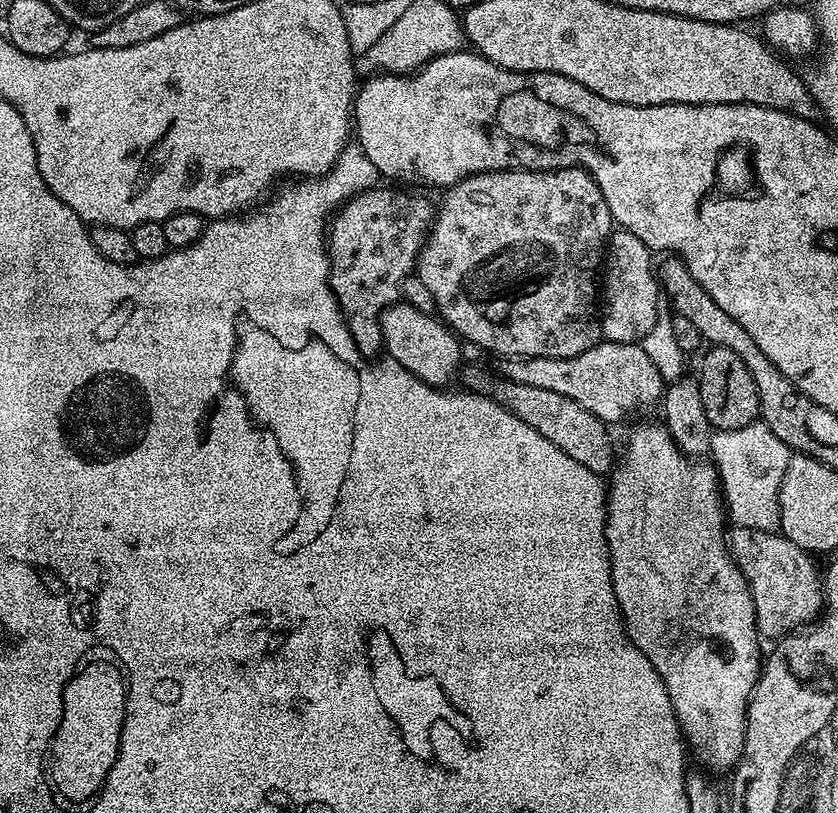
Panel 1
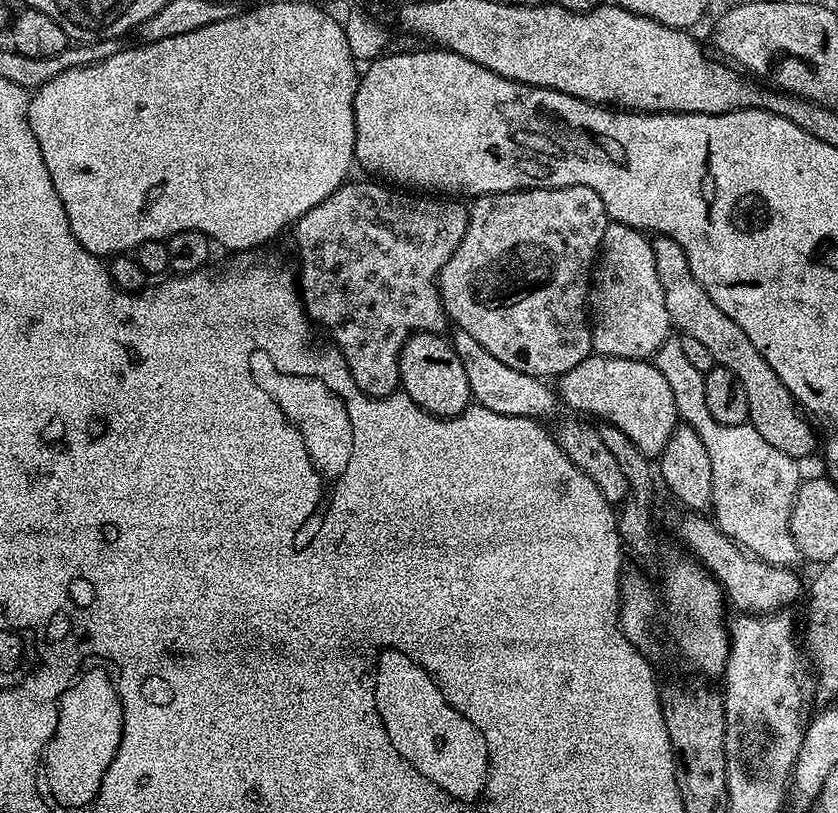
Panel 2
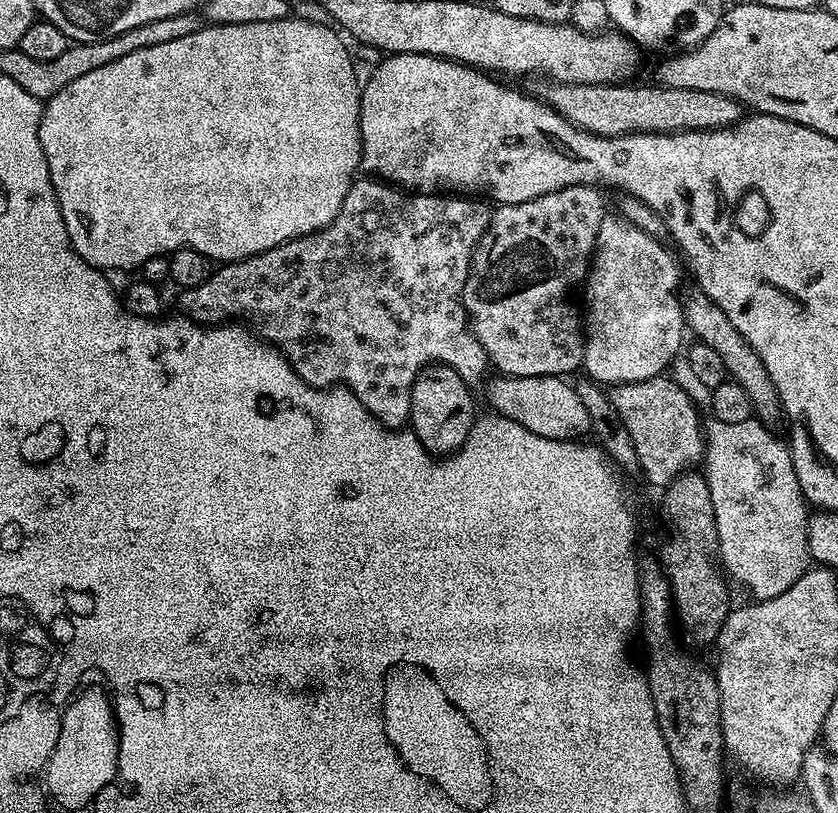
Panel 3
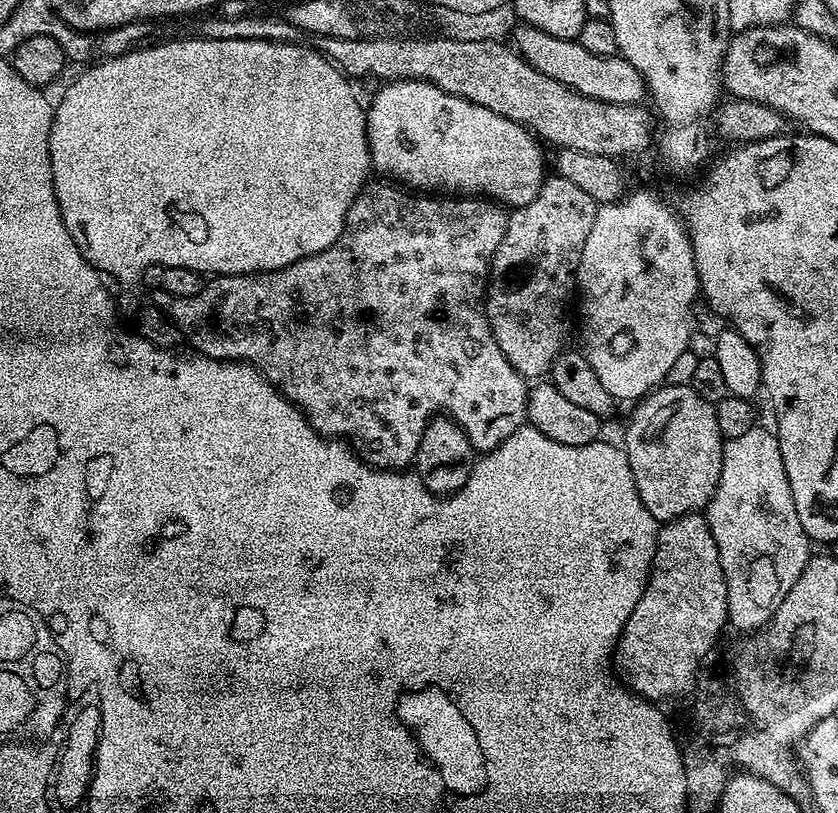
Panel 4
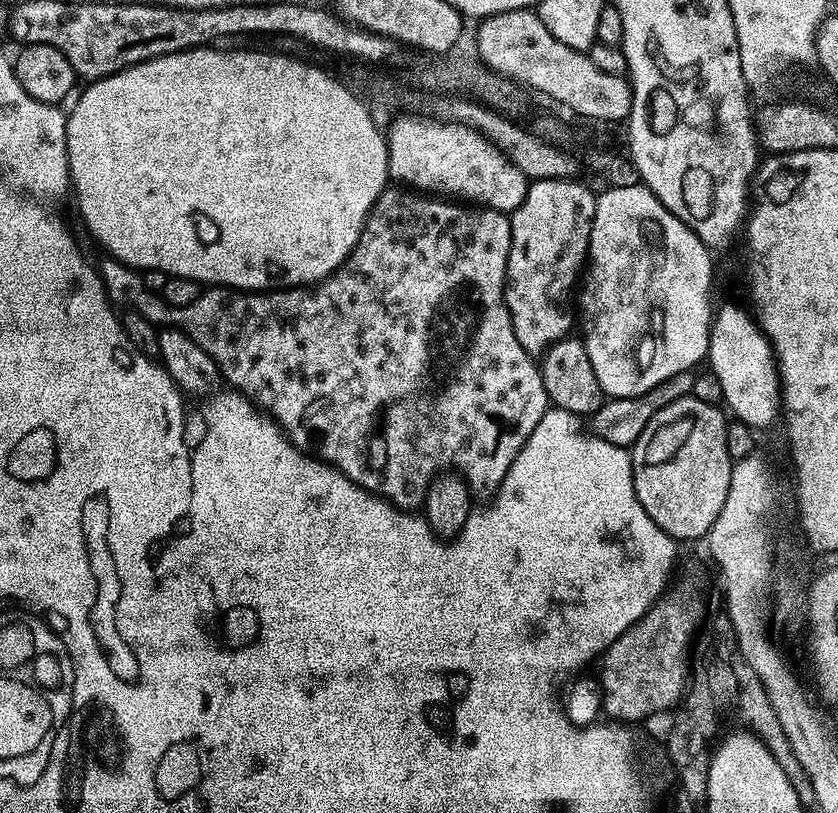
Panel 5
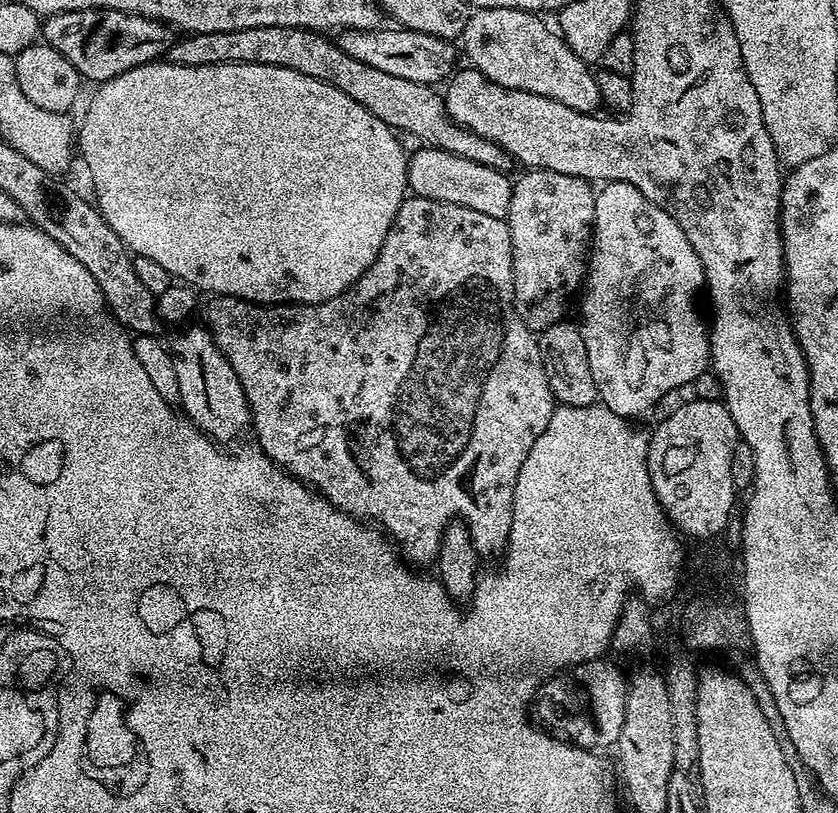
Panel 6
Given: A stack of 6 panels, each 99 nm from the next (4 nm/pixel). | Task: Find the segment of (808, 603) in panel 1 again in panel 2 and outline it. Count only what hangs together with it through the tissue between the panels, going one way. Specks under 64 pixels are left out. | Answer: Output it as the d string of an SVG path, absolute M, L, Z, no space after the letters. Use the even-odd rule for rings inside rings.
M684 514L676 524L676 536L689 548L691 555L724 589L727 603L744 614L767 614L789 607L800 594L800 580L789 568L770 565L759 560L751 552L744 551L716 525L715 519L704 514Z

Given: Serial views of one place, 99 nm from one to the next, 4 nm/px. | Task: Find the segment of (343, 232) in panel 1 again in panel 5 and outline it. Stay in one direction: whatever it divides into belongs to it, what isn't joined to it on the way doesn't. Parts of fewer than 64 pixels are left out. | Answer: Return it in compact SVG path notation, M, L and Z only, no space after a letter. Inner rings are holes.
M389 186L372 207L360 240L344 261L344 265L318 284L278 288L266 292L242 292L212 286L201 291L194 302L175 307L166 303L159 293L145 287L141 273L121 263L120 260L105 257L105 261L99 264L98 271L111 303L118 306L124 304L123 306L138 311L157 327L185 332L193 342L202 346L202 350L206 350L206 354L210 354L219 375L223 379L225 376L235 391L247 396L271 416L295 448L323 460L325 464L339 468L342 474L346 474L346 478L350 478L358 486L380 496L383 500L388 500L397 508L416 510L425 503L428 488L433 481L441 474L447 473L447 468L457 468L456 472L477 497L491 497L495 494L506 478L514 458L520 453L530 434L534 434L534 426L542 422L550 407L540 365L534 359L533 353L522 350L522 342L518 342L518 334L514 334L510 310L506 306L504 279L508 276L511 237L512 222L505 213L496 212L493 208L465 206L460 202L417 194L400 186Z

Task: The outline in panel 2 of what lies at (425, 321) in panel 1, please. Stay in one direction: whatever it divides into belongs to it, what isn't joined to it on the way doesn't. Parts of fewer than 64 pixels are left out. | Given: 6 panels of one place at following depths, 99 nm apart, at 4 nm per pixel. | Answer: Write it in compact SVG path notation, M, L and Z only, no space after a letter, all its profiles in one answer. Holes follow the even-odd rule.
M418 332L403 346L399 356L401 389L419 408L433 416L457 416L472 400L472 392L464 366L451 343L439 333Z

